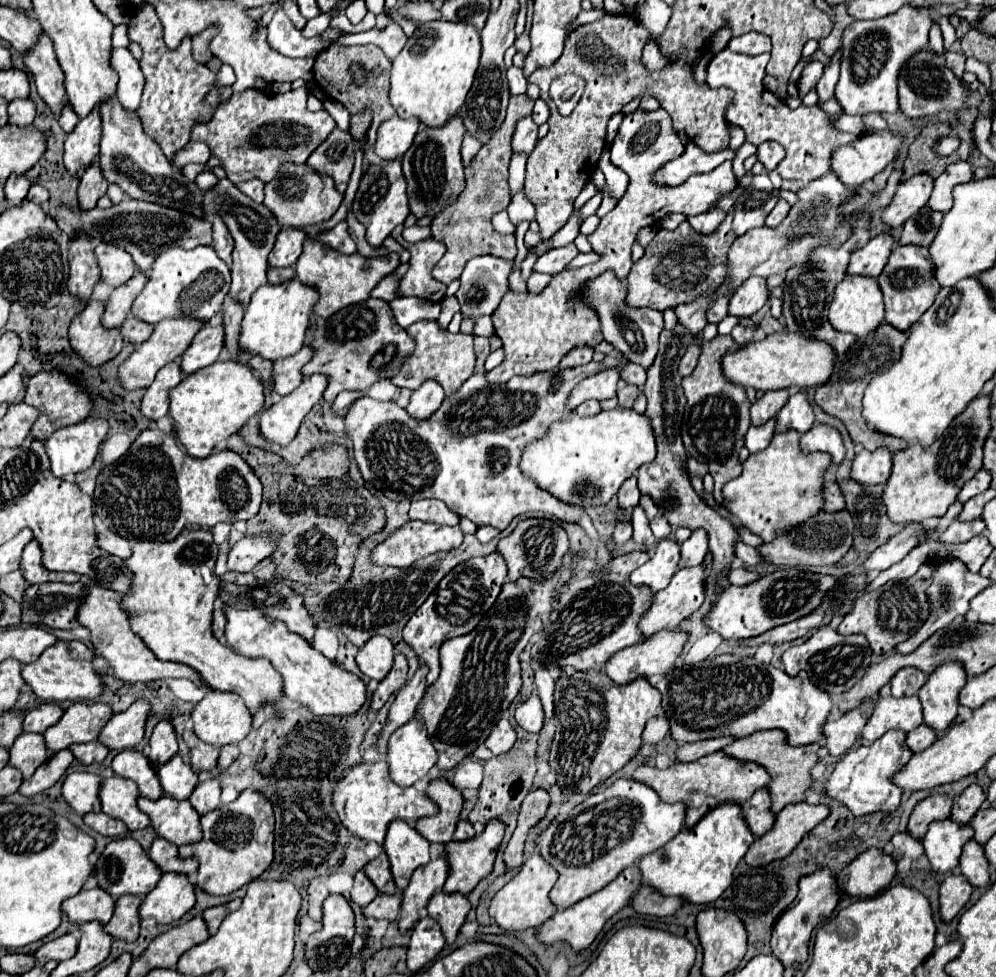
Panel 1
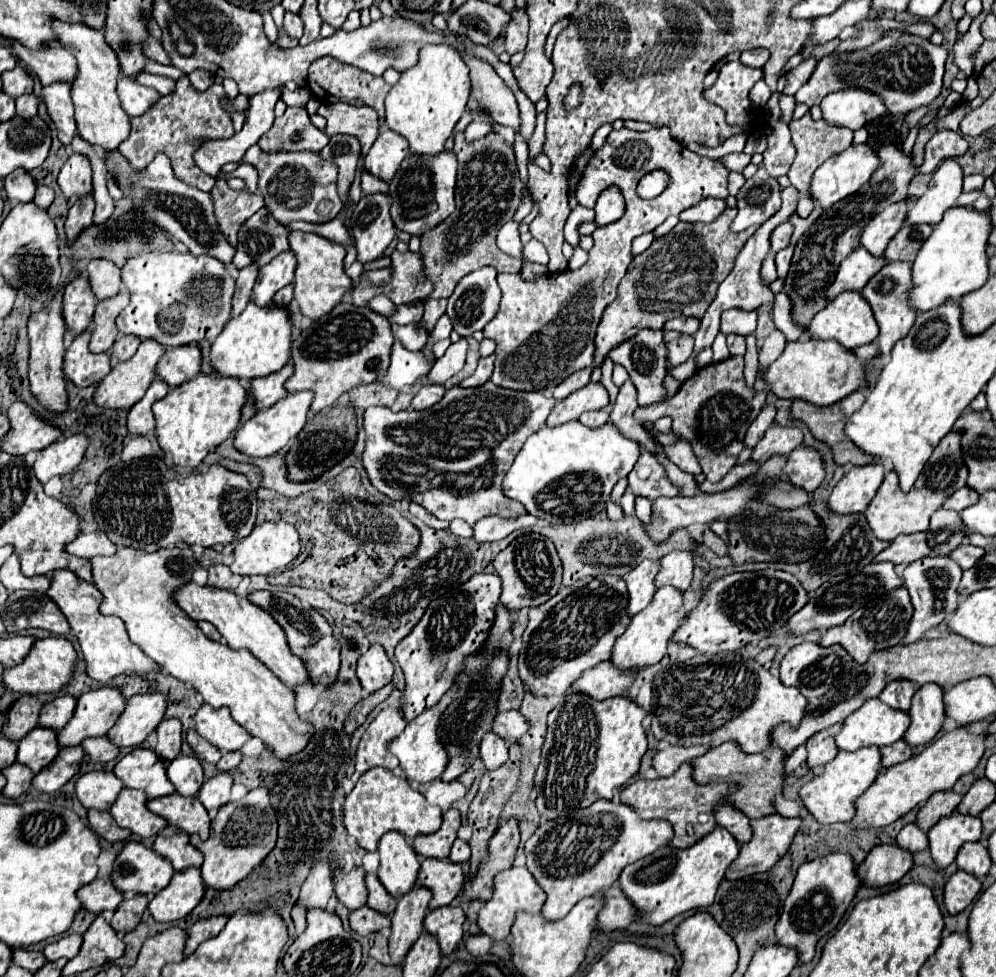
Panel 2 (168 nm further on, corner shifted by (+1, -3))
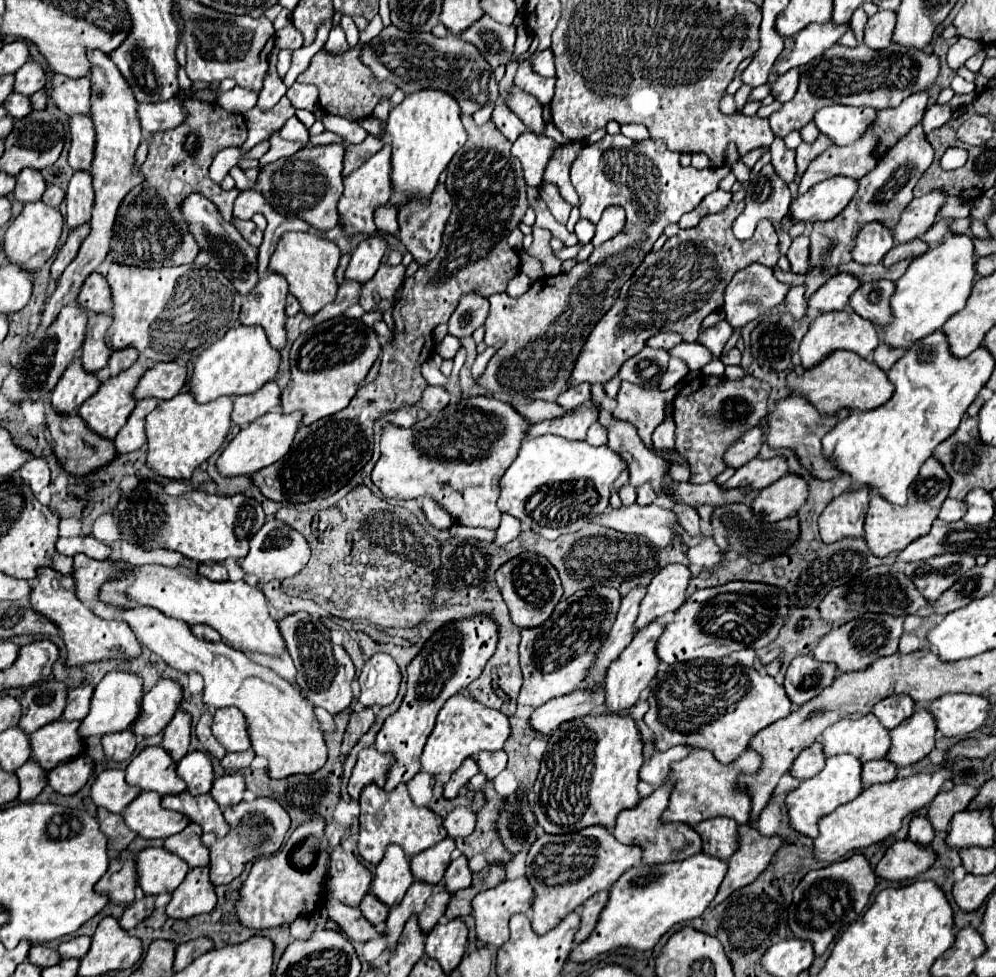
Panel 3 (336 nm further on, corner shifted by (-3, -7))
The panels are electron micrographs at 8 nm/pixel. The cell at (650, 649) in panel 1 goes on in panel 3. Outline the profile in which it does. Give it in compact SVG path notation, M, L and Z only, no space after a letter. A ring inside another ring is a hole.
M599 685L595 691L573 691L565 697L551 699L549 703L533 709L529 717L529 727L537 733L551 735L561 723L573 721L577 717L587 715L595 707L603 707L603 685Z

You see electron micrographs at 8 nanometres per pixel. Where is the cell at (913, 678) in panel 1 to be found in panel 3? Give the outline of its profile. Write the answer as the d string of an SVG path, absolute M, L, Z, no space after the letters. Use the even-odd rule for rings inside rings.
M893 695L879 701L873 707L873 715L883 723L883 727L893 729L913 715L913 699L909 695Z

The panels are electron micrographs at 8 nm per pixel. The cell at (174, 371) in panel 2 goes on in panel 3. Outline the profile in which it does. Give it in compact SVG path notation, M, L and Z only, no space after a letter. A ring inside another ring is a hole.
M155 363L153 367L149 367L145 371L145 375L139 379L133 397L139 399L159 399L159 401L167 401L171 397L175 397L183 385L187 383L187 369L177 365L177 363Z

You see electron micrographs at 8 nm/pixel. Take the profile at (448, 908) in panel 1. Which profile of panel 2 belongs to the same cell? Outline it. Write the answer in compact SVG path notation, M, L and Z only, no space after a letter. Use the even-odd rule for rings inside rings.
M439 907L427 913L425 917L425 931L435 935L441 945L441 953L449 955L457 949L457 945L463 939L463 923L465 923L465 913L459 907Z

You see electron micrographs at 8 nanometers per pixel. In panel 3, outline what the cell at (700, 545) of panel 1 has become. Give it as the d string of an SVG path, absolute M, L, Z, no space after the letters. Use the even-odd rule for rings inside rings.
M667 565L665 569L661 569L653 577L641 601L639 617L635 621L635 633L647 627L647 623L663 617L665 613L677 611L683 605L689 579L691 571L685 565Z

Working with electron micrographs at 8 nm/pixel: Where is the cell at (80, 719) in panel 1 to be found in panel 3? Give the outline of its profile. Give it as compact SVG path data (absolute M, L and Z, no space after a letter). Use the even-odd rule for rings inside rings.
M125 671L107 673L103 677L103 681L95 687L95 693L91 699L91 709L89 709L89 715L81 721L79 735L83 735L83 739L87 739L91 735L101 737L107 733L129 729L133 725L133 721L139 717L141 699L143 699L143 679L139 675L125 673Z

